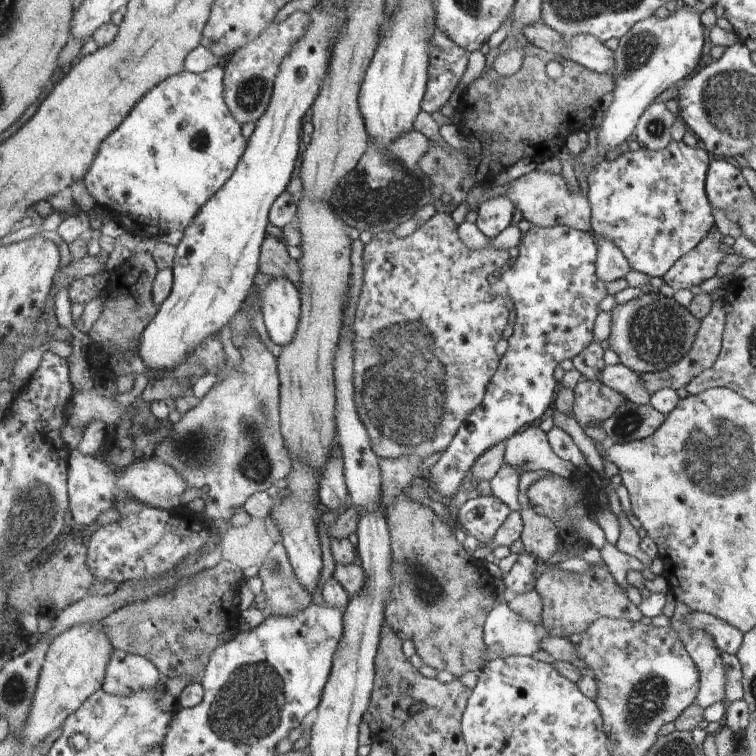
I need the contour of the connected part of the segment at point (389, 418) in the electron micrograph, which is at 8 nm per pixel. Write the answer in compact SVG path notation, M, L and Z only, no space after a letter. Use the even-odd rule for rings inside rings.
M437 212L434 214L428 221L420 225L416 231L406 237L397 237L393 232L382 232L375 234L370 243L367 243L363 250L363 287L360 294L360 300L358 302L356 312L355 312L355 323L354 323L354 383L355 383L355 402L356 408L358 410L359 416L362 418L363 424L366 424L369 436L372 440L372 445L374 451L378 454L381 459L395 459L400 456L407 456L411 454L421 455L423 458L431 456L434 452L445 452L447 447L450 446L451 441L455 438L457 431L465 424L466 420L469 418L469 415L474 412L474 410L482 403L482 400L486 396L487 385L491 382L491 379L494 378L495 373L498 371L499 365L501 364L501 357L495 348L499 344L499 340L503 338L503 330L507 328L509 324L509 310L505 306L505 298L501 298L493 286L491 286L491 276L495 274L497 268L505 268L505 264L509 262L509 258L515 258L515 256L509 256L509 250L507 249L496 249L495 247L485 247L482 249L472 249L469 248L463 240L461 240L459 234L459 225L455 224L455 220L451 218L450 213Z

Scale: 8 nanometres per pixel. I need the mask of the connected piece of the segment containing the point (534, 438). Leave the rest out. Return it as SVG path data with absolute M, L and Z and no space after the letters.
M531 425L506 440L505 463L515 465L521 472L548 470L568 480L579 479L576 466L563 460L551 446L548 433Z

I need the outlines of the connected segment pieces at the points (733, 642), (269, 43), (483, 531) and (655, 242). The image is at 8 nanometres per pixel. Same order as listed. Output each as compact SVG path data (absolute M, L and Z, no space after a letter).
M695 611L686 618L690 626L703 629L710 633L718 647L724 652L736 655L743 642L743 631L726 620L720 619L711 613Z
M296 10L283 22L271 21L261 35L230 56L230 61L224 66L225 98L227 106L242 125L257 122L265 114L274 94L278 68L286 56L306 38L311 21L309 13Z
M481 495L476 499L469 498L459 508L457 519L466 533L486 545L486 542L494 540L512 512L512 508L497 495Z
M672 140L667 148L658 151L641 148L623 153L613 161L603 160L603 164L599 163L587 178L587 195L592 206L591 231L613 240L629 259L632 270L663 279L679 259L698 247L715 226L706 189L711 157L707 148L703 150L703 147L691 147L683 141Z

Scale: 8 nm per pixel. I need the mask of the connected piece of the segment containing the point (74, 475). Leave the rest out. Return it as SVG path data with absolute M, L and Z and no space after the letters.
M72 449L68 468L70 518L81 526L91 526L101 512L115 508L115 500L123 495L131 495L144 505L172 511L182 505L182 494L189 489L186 482L173 467L153 457L136 460L124 469L113 470L103 457L83 456L78 449Z

